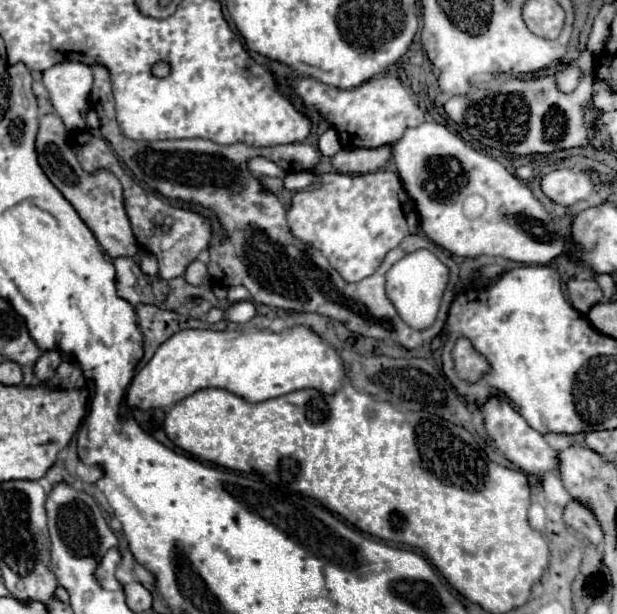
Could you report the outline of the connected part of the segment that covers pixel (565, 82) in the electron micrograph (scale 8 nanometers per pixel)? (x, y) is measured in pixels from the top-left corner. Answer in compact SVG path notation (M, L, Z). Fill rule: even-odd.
M564 65L564 67L560 67L558 71L556 71L556 87L562 91L562 93L572 93L576 87L578 87L578 83L580 83L580 69L576 67L576 65Z

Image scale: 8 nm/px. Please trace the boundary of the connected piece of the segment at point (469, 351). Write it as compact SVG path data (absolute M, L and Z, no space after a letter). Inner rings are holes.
M466 337L456 339L454 349L452 349L452 359L454 359L454 369L456 369L458 377L468 383L480 381L490 371L488 359L484 355L480 355L472 347L470 339L466 339Z

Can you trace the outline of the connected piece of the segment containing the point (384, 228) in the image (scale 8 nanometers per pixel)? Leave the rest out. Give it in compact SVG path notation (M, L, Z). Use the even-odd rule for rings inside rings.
M376 171L376 173L366 173L366 175L342 175L334 173L328 175L332 181L320 181L314 185L314 189L308 191L298 191L292 199L292 205L286 213L290 229L298 239L304 243L310 243L312 247L320 249L330 265L346 279L346 281L362 281L370 277L384 261L386 253L402 243L404 237L416 235L418 233L418 213L414 207L414 201L402 187L402 181L396 173L392 171Z

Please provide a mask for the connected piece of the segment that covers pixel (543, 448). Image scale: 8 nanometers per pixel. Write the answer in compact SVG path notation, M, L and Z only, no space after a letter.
M490 399L490 403L486 403L486 407L480 407L482 415L484 415L484 423L486 423L486 431L488 437L494 441L494 445L498 447L500 453L504 453L516 467L520 467L526 475L532 475L536 479L544 479L548 473L556 473L560 459L558 459L558 451L554 451L544 437L534 431L520 415L516 409L512 409L510 403L506 401L496 401Z

